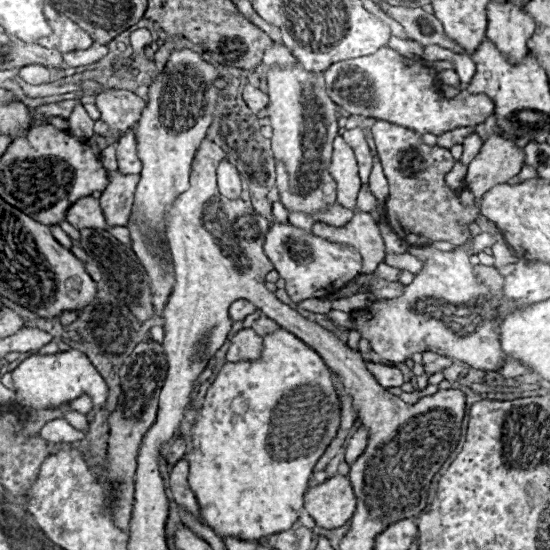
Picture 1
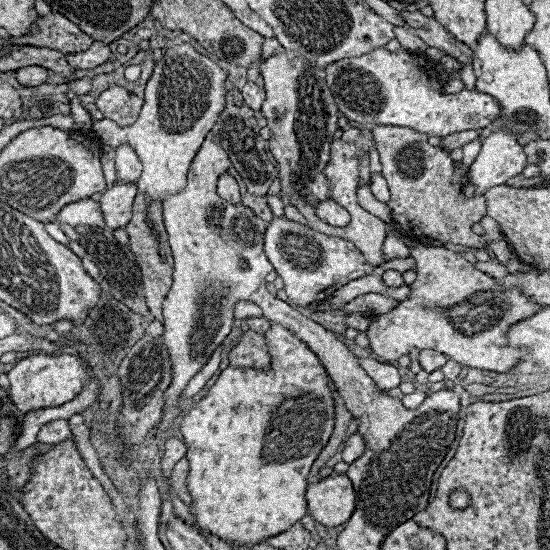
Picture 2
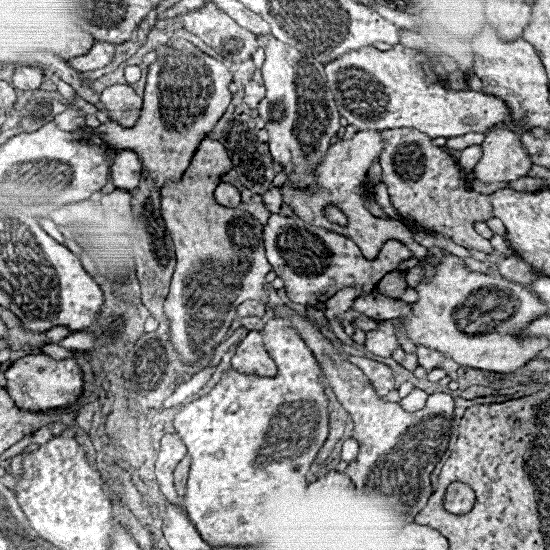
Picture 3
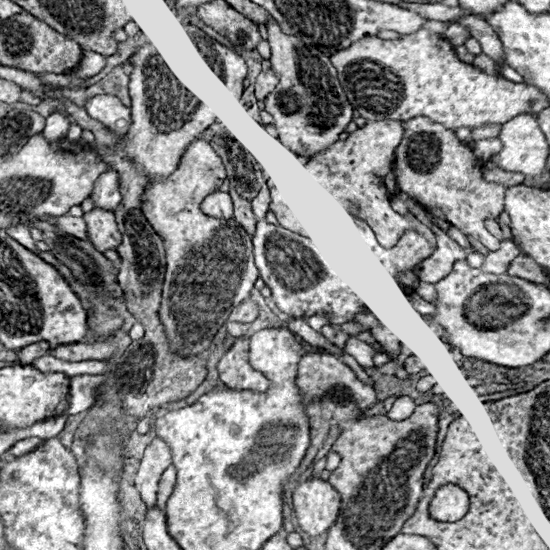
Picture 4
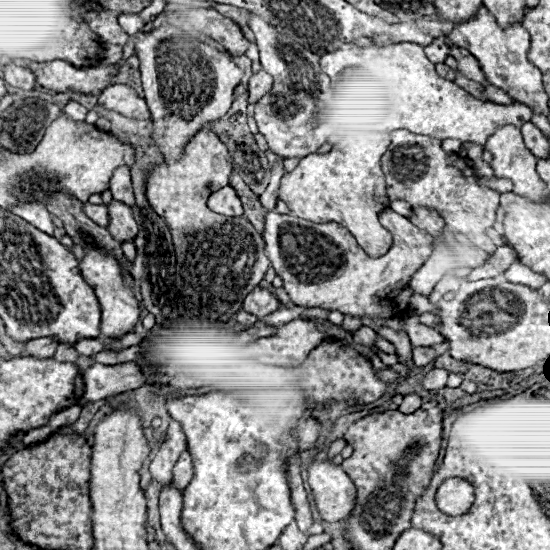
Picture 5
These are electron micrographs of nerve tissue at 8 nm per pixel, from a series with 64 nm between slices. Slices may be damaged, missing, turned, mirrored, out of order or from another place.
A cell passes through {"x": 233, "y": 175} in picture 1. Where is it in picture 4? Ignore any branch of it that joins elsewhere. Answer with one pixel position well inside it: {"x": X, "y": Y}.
{"x": 219, "y": 205}

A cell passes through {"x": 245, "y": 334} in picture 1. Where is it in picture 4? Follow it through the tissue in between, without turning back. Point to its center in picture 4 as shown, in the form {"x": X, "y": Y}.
{"x": 233, "y": 369}

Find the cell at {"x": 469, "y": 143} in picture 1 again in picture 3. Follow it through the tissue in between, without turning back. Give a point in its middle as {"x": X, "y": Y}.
{"x": 469, "y": 158}

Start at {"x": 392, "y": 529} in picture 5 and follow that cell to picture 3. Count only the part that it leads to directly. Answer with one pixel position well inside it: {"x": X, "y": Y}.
{"x": 399, "y": 450}

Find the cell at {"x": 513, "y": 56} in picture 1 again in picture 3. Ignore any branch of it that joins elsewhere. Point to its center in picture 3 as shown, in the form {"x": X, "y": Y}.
{"x": 506, "y": 9}

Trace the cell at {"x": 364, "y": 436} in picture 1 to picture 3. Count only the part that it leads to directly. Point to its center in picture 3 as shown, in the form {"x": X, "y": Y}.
{"x": 351, "y": 447}

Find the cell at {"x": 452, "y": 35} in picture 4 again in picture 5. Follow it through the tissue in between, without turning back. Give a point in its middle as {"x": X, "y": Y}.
{"x": 503, "y": 52}

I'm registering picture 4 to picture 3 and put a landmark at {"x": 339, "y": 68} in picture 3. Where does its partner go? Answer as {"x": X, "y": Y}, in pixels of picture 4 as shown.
{"x": 348, "y": 62}

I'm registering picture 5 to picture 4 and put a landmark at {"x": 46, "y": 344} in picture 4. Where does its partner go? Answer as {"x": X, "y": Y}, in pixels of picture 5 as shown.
{"x": 61, "y": 333}

